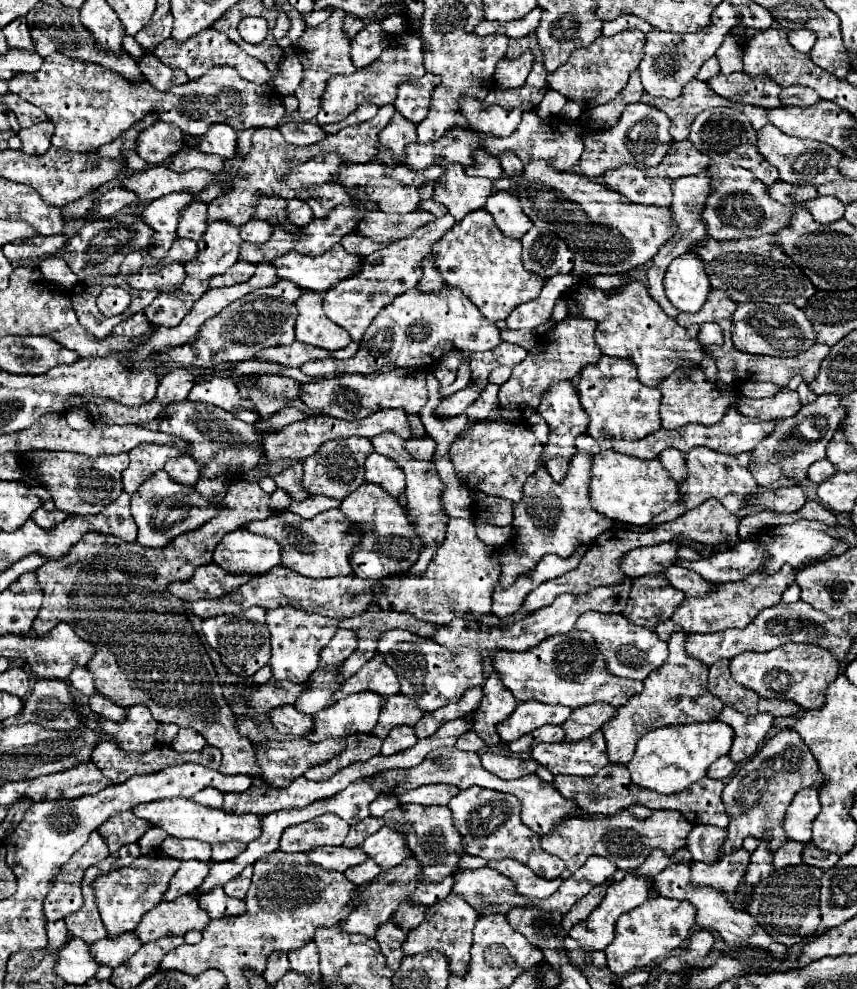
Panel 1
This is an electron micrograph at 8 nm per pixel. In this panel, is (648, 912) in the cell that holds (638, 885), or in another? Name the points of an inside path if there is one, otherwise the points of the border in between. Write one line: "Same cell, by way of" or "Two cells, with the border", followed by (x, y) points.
Two cells, with the border (604, 951), (606, 946), (609, 946), (612, 940), (614, 940), (615, 925), (618, 918), (622, 914), (631, 912), (640, 904), (643, 904), (649, 897)

